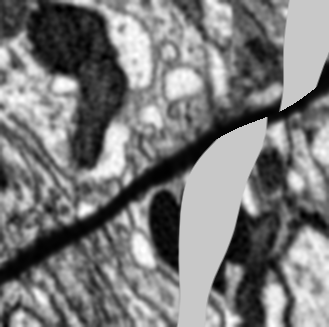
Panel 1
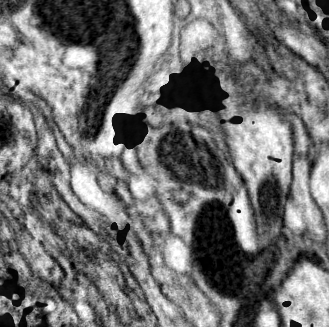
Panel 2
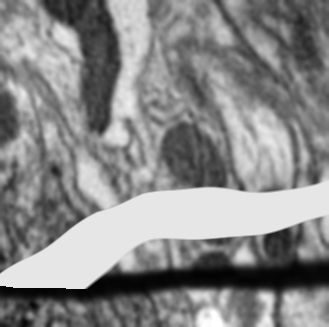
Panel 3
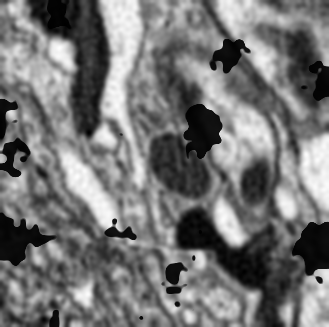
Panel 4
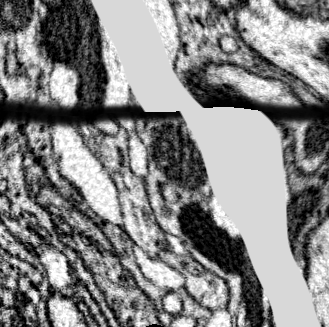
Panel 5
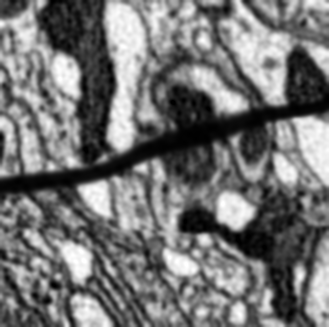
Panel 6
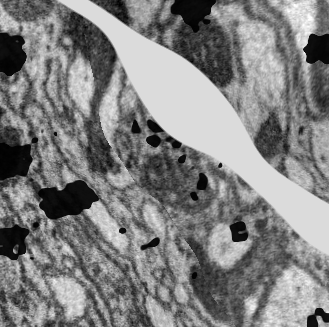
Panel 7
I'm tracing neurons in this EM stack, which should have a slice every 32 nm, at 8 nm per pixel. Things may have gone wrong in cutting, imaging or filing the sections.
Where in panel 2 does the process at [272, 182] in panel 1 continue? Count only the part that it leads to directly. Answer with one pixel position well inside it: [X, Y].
[262, 156]

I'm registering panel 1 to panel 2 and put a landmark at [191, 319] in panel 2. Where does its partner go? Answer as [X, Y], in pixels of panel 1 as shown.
[172, 315]

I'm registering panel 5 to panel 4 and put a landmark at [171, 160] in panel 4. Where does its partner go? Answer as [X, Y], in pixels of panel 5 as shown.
[169, 149]

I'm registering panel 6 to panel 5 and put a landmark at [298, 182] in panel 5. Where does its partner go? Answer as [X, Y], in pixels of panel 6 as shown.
[255, 197]

